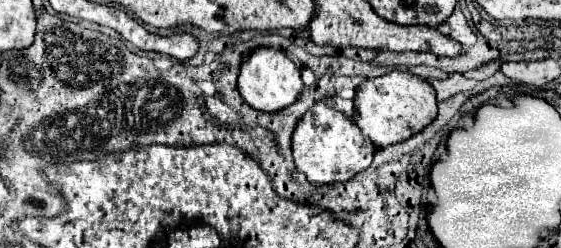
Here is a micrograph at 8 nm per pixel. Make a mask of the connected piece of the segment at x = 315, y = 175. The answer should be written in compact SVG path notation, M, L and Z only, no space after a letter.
M325 96L295 126L291 136L291 150L295 158L295 166L299 172L311 180L311 184L333 184L347 182L357 172L365 170L375 154L375 144L363 138L359 126L355 124L353 100L343 100L339 96Z

